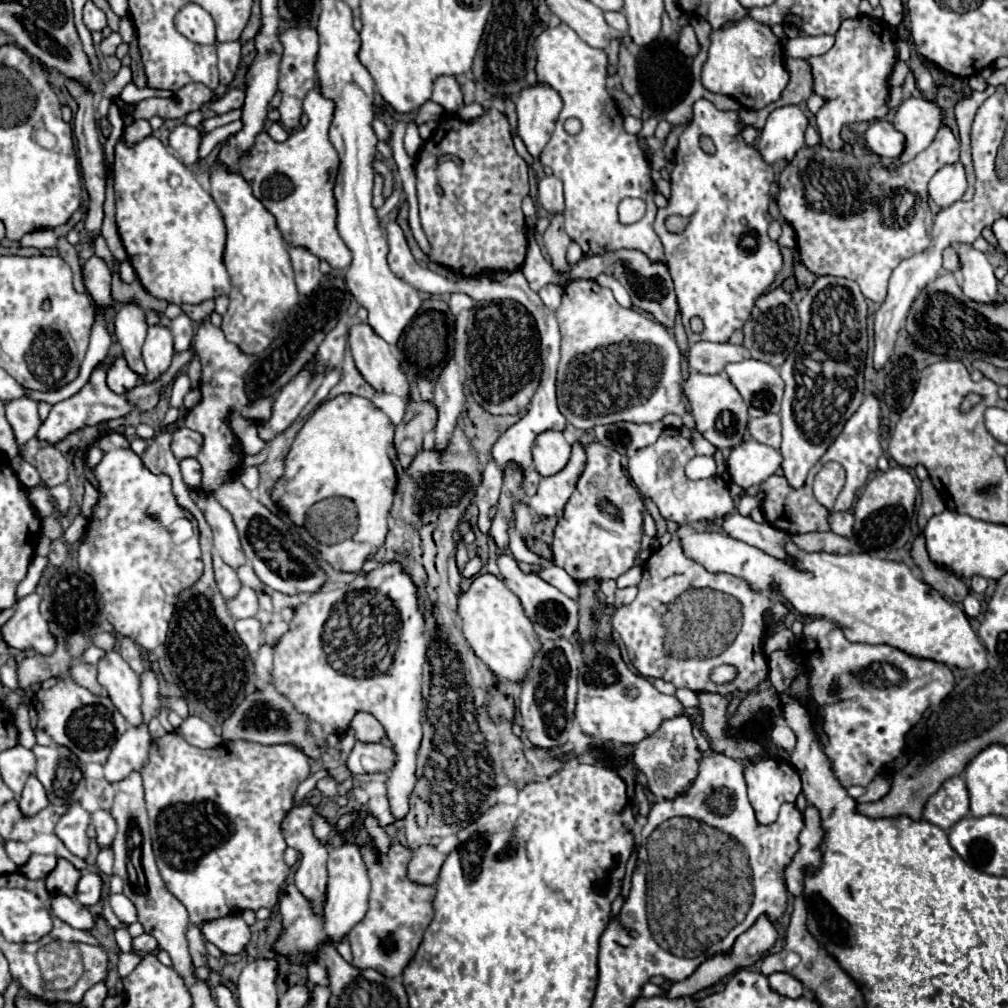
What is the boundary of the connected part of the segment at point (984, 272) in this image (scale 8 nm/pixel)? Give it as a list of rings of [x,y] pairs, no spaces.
[[[968,244],[958,246],[960,254],[960,278],[962,278],[962,292],[976,300],[978,304],[998,304],[1002,300],[998,292],[998,280],[994,276],[994,268],[988,262],[984,252],[974,250]]]

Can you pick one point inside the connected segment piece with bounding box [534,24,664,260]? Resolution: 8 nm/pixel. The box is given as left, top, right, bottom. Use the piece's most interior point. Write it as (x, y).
(602, 165)

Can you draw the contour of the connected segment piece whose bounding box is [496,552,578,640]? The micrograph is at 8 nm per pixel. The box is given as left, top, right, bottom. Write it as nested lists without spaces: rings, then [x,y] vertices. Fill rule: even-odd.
[[[502,552],[496,562],[498,562],[500,574],[502,574],[506,586],[520,598],[522,608],[524,608],[526,616],[530,618],[538,638],[542,638],[542,640],[546,640],[546,638],[570,638],[576,632],[576,626],[578,626],[578,606],[576,606],[576,602],[572,598],[568,598],[558,588],[554,588],[548,582],[544,582],[538,574],[522,572],[518,568],[518,562],[510,554],[506,554],[506,552]]]

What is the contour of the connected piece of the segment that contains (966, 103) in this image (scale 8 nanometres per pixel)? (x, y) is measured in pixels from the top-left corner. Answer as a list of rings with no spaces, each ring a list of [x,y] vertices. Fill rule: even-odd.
[[[988,85],[986,92],[972,92],[970,96],[962,96],[954,108],[958,128],[960,128],[960,162],[966,168],[968,186],[974,186],[974,168],[972,168],[972,156],[970,156],[970,126],[972,126],[972,120],[974,120],[978,106],[995,91],[995,87]]]

